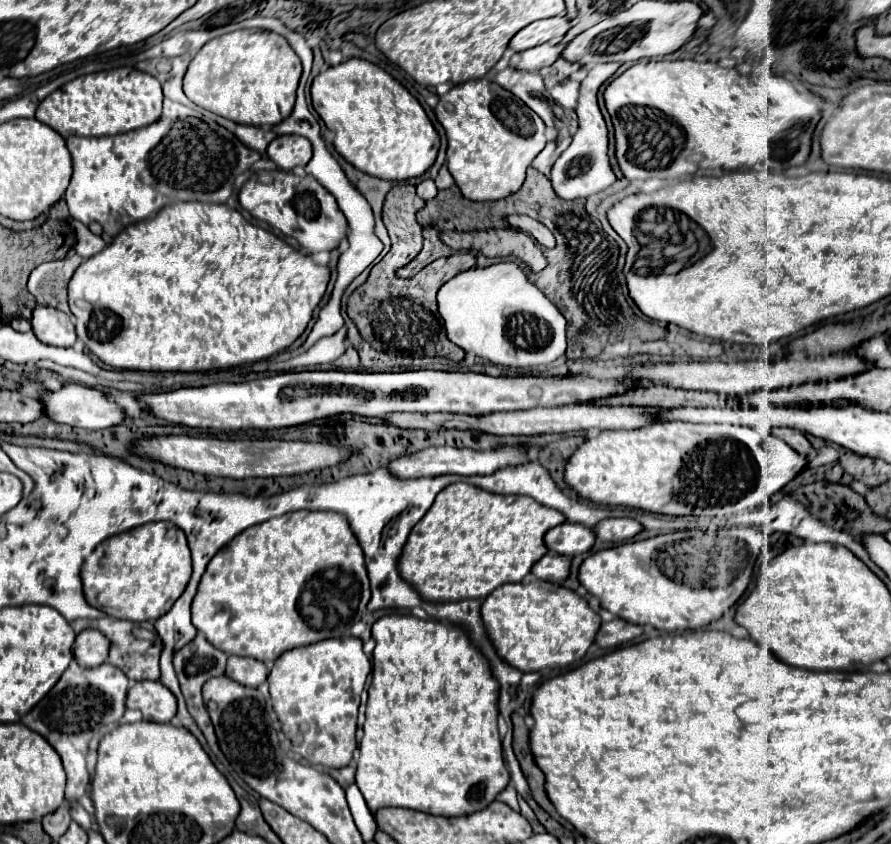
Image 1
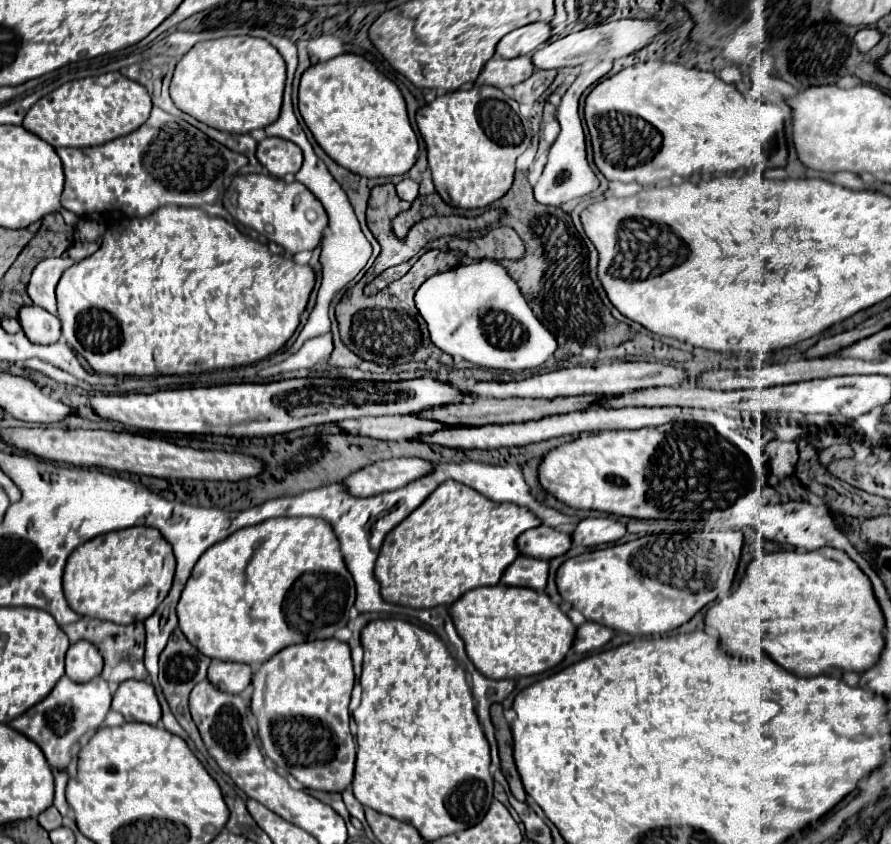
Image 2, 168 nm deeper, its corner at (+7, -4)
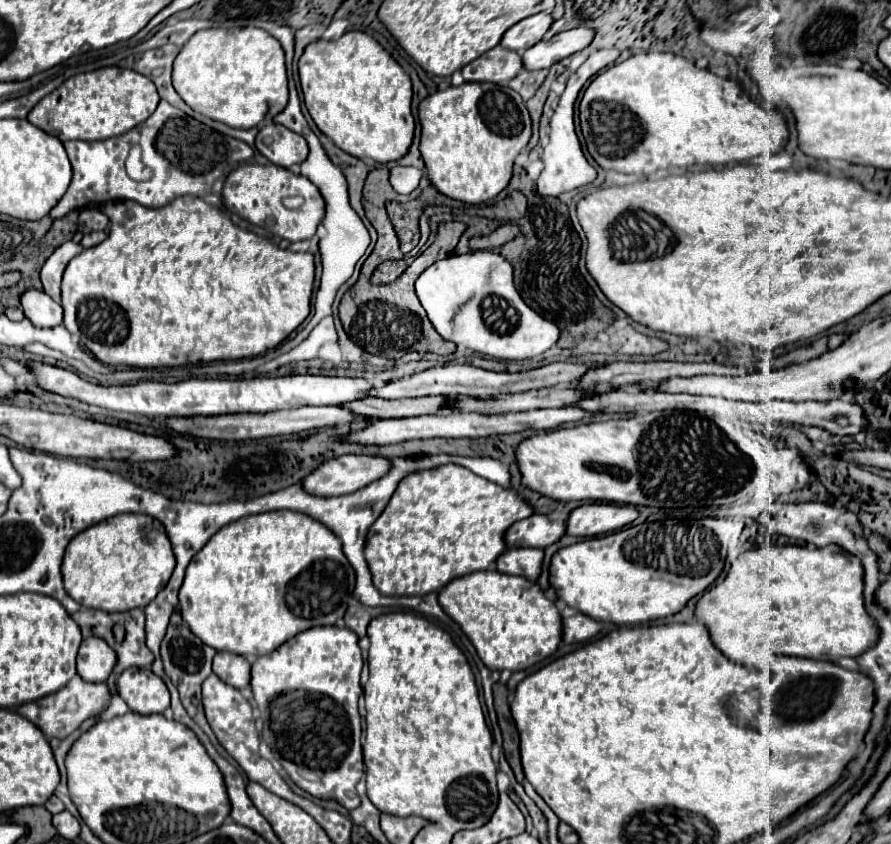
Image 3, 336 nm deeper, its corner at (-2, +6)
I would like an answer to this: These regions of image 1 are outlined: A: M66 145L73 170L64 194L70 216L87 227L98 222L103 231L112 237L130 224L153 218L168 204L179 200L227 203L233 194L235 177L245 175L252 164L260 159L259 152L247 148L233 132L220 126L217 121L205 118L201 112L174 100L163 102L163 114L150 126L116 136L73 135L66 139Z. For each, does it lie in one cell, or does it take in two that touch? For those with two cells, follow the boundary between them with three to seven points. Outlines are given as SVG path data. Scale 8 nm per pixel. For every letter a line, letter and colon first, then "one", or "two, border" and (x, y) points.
A: one

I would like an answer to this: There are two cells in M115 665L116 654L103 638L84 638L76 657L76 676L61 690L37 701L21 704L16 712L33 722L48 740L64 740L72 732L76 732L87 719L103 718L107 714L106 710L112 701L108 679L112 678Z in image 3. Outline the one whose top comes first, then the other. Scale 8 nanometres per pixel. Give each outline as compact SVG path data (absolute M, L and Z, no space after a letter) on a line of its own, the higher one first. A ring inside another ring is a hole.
M103 638L82 639L76 657L76 675L87 682L106 682L112 678L116 654Z
M76 675L61 690L37 701L21 704L16 712L33 722L33 725L37 726L48 740L53 738L64 740L72 732L76 732L87 719L103 718L107 714L106 710L109 709L111 699L112 692L110 692L108 681L87 682L81 676Z

